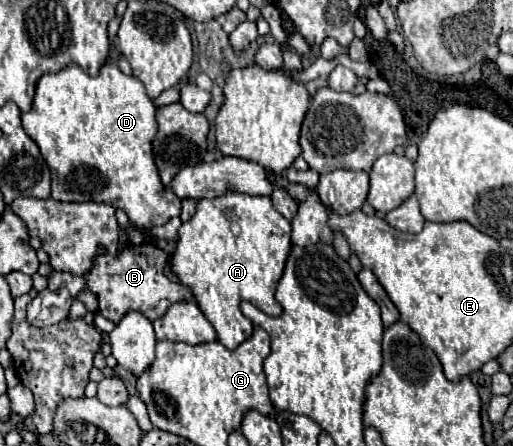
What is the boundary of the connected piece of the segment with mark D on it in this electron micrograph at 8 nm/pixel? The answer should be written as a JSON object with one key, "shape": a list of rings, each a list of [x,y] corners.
{"shape":[[[106,62],[98,76],[88,76],[78,64],[68,64],[56,74],[44,74],[36,84],[32,108],[22,114],[22,128],[38,144],[52,174],[52,198],[60,202],[108,202],[122,208],[130,222],[138,226],[164,224],[180,216],[180,200],[164,190],[154,158],[152,140],[156,136],[156,106],[146,96],[144,84],[126,76],[116,64]]]}

